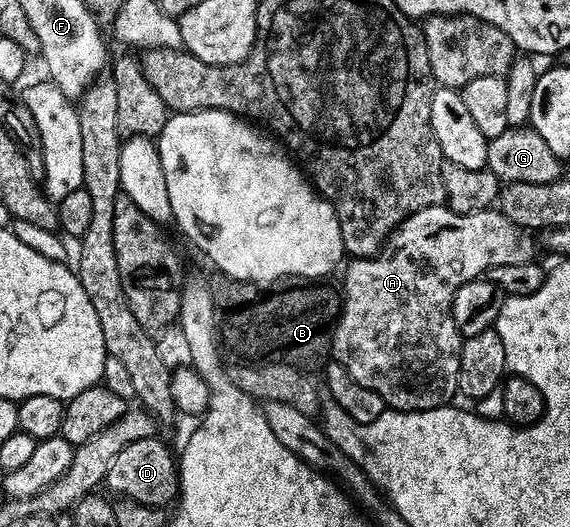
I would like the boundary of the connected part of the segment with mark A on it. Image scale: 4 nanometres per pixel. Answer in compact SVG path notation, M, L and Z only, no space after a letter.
M440 205L438 207L430 207L429 209L421 209L417 213L413 213L392 231L391 236L384 243L382 251L377 252L375 255L370 255L368 259L352 258L350 260L351 264L348 265L347 272L343 275L343 287L341 286L339 322L335 324L335 336L331 339L331 355L334 362L340 363L345 369L349 369L349 377L353 377L353 381L358 381L360 385L365 385L365 389L373 389L373 393L381 393L381 397L387 402L390 410L406 411L408 413L438 412L440 410L438 407L445 406L451 398L456 397L459 390L458 370L461 364L461 349L464 336L460 335L451 312L453 297L457 293L457 289L461 289L461 285L465 285L469 281L480 278L490 267L536 262L535 243L537 247L537 239L534 234L528 233L524 228L517 225L513 225L513 221L509 221L509 217L505 217L497 209L462 215L452 211L446 205Z

